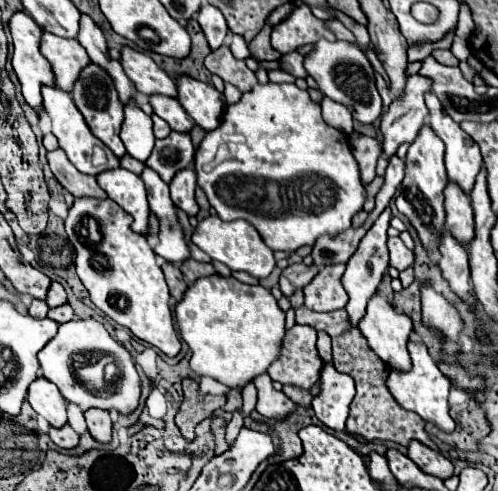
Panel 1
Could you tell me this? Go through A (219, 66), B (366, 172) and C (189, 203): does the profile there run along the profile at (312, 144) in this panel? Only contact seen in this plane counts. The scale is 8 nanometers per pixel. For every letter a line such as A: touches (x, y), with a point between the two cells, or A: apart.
A: touches (251, 88)
B: touches (356, 162)
C: touches (195, 175)

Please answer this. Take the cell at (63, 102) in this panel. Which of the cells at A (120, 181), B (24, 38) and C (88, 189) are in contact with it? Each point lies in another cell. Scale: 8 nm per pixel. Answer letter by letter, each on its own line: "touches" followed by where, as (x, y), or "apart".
A: touches (107, 169)
B: touches (41, 94)
C: touches (74, 165)

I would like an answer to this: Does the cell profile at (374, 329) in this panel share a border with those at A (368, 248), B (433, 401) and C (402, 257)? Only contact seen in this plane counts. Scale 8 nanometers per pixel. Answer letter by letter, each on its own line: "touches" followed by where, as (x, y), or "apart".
A: touches (365, 308)
B: touches (410, 360)
C: apart

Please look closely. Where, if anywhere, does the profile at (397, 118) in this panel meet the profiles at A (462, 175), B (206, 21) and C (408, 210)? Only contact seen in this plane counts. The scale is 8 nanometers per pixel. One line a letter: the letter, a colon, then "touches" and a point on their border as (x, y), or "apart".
A: touches (426, 105)
B: apart
C: touches (417, 132)

